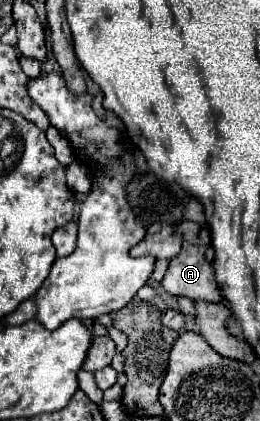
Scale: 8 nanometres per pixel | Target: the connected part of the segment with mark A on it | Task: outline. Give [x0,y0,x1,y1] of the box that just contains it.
[162,221,220,301]

